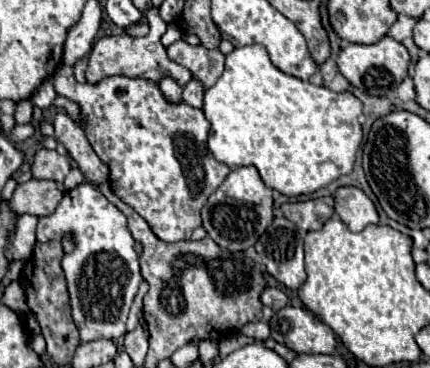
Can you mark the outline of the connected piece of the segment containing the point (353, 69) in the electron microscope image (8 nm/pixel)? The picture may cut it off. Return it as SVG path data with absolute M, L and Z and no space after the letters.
M385 35L379 43L373 43L373 45L347 43L341 49L337 67L339 67L341 75L359 91L375 95L375 97L393 97L397 93L397 85L407 77L409 51L389 35Z

